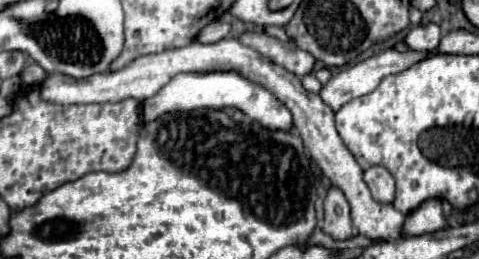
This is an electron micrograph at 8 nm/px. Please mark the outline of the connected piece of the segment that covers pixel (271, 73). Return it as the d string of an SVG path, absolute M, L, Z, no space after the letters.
M222 38L214 44L202 44L194 40L192 44L184 48L174 48L174 50L164 50L160 54L150 54L150 56L140 56L128 66L116 70L116 72L102 72L102 74L92 74L88 78L76 80L66 74L48 74L48 78L38 86L42 100L48 100L52 104L92 104L92 102L120 102L126 98L136 98L136 100L146 100L152 94L156 94L168 80L180 72L212 72L212 70L236 70L248 80L264 86L270 90L274 96L278 96L280 102L288 106L288 110L294 116L294 128L304 140L306 150L310 152L312 160L320 166L322 174L330 178L334 186L338 186L350 208L352 208L352 222L356 230L368 238L398 238L400 228L404 222L404 214L398 212L392 204L382 204L376 202L370 196L368 186L362 180L362 168L354 160L354 156L348 152L344 146L342 138L338 136L334 128L334 112L322 102L318 94L310 94L302 88L300 78L294 74L286 72L282 66L274 64L266 56L258 54L256 50L242 46L236 38Z

